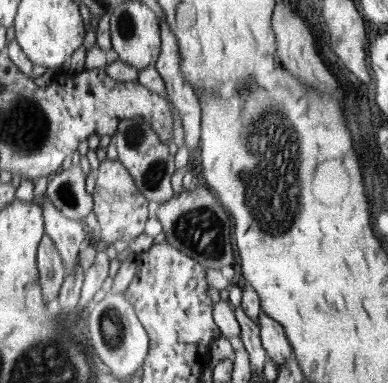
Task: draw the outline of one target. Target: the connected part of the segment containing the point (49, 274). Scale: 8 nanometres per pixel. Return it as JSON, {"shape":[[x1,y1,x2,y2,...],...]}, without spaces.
{"shape":[[44,235,37,251,37,268,42,294,47,302,59,296,59,290,65,279,65,266,61,254,56,250,50,236]]}

